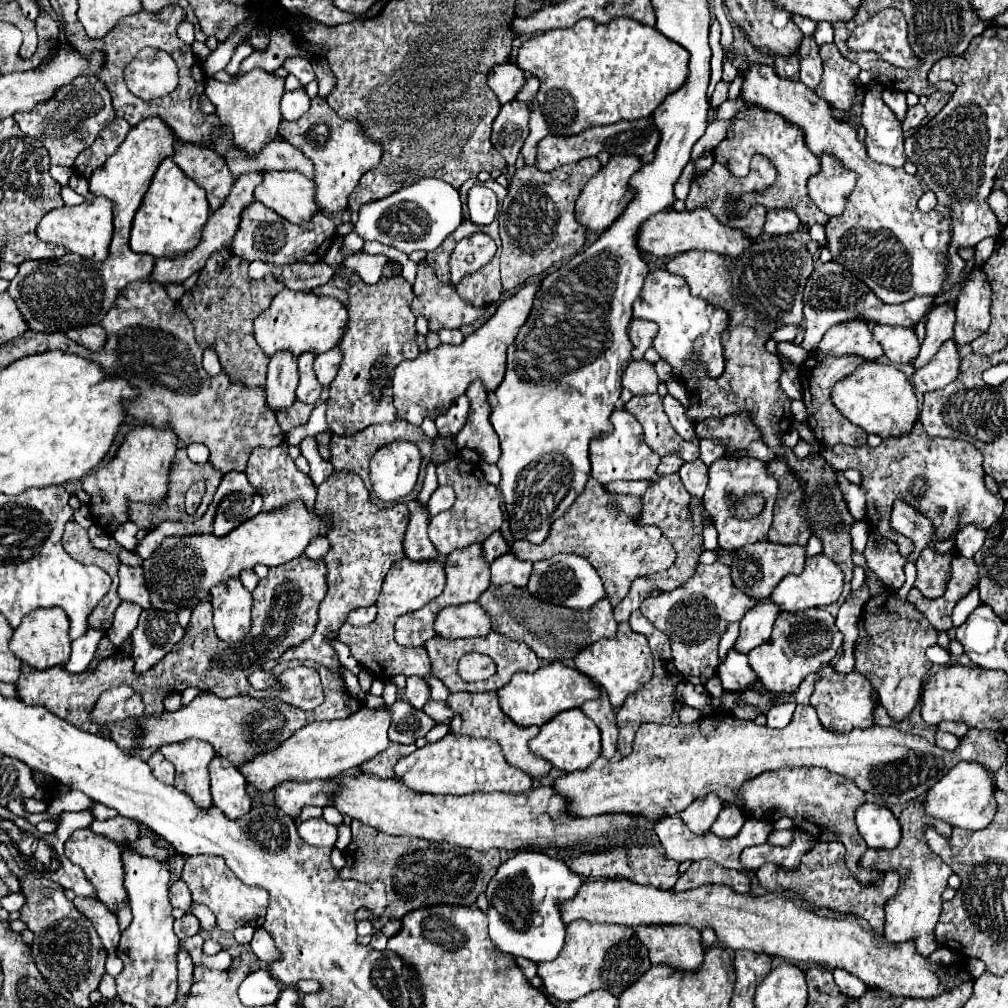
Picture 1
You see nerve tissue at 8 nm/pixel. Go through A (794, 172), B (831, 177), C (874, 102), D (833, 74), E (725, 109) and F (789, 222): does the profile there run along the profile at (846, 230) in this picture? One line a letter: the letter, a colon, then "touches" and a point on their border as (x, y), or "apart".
A: touches (790, 124)
B: touches (848, 170)
C: touches (876, 161)
D: touches (823, 98)
E: touches (745, 100)
F: apart

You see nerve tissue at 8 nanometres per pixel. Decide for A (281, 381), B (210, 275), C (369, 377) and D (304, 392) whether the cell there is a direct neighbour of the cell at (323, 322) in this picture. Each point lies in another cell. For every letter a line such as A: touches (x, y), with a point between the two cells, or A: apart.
A: touches (285, 351)
B: touches (253, 325)
C: touches (344, 327)
D: touches (306, 352)

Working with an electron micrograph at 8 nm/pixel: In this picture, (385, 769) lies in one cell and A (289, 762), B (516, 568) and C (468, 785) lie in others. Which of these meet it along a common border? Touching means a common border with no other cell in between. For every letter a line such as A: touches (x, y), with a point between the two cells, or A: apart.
A: touches (376, 754)
B: apart
C: touches (399, 759)

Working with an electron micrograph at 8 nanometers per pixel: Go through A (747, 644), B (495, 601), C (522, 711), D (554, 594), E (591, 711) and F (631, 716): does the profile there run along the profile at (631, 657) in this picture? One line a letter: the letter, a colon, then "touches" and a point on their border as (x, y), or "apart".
A: apart
B: touches (595, 642)
C: touches (581, 671)
D: apart
E: touches (606, 694)
F: touches (653, 662)

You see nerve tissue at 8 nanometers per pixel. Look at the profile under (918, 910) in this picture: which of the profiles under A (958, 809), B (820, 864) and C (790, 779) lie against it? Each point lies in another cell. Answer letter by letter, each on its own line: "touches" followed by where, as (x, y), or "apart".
A: touches (923, 810)
B: touches (890, 897)
C: touches (860, 859)

